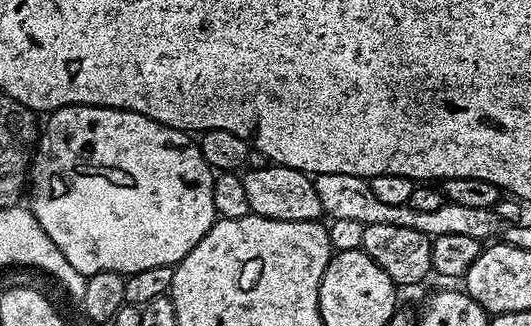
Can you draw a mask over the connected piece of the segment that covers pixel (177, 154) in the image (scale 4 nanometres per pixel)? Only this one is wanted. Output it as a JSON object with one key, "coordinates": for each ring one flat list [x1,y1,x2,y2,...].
{"coordinates":[[62,107,45,125,45,134,36,142,37,154,32,155,33,166,27,169,27,205,33,218,43,227,43,231,63,251,63,259,75,267,75,271,88,279,97,273,119,273,132,275,148,269,164,269,176,266,203,239,219,214,213,198,214,170,209,168,201,154,201,146,196,140,189,141,190,134,179,129,170,129,168,125,160,125,150,117,138,113,130,113,128,109,110,109,108,107]]}

